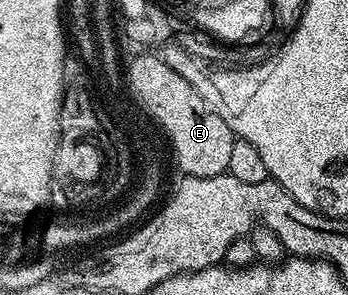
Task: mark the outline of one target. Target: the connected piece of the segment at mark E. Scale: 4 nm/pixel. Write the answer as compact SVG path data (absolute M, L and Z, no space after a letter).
M142 51L139 57L128 61L128 84L135 102L146 108L146 113L166 132L174 157L181 172L187 177L219 177L226 172L232 155L234 133L209 103L201 97L161 55L154 51Z

